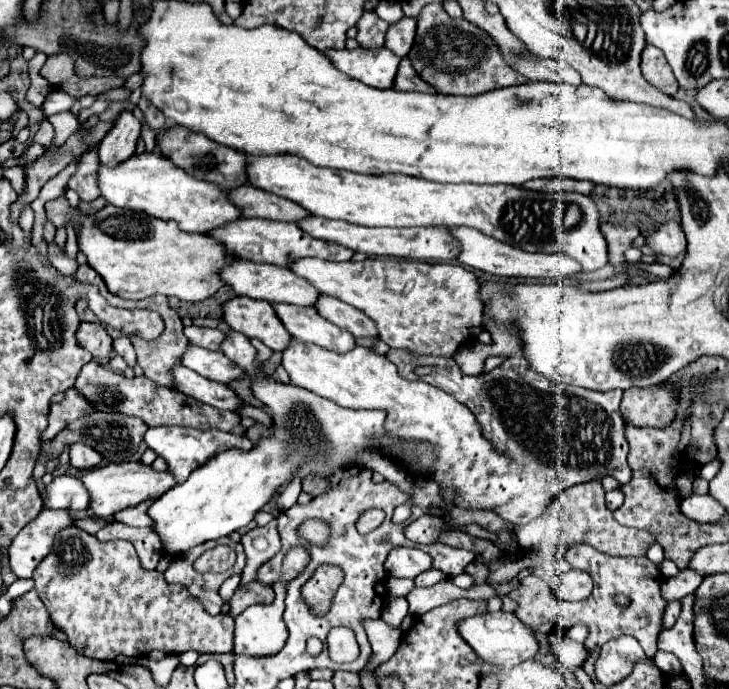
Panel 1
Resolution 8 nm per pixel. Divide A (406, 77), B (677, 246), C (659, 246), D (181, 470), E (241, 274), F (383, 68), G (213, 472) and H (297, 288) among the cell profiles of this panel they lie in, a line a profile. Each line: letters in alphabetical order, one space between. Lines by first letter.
A
B C
D
E H
F
G

